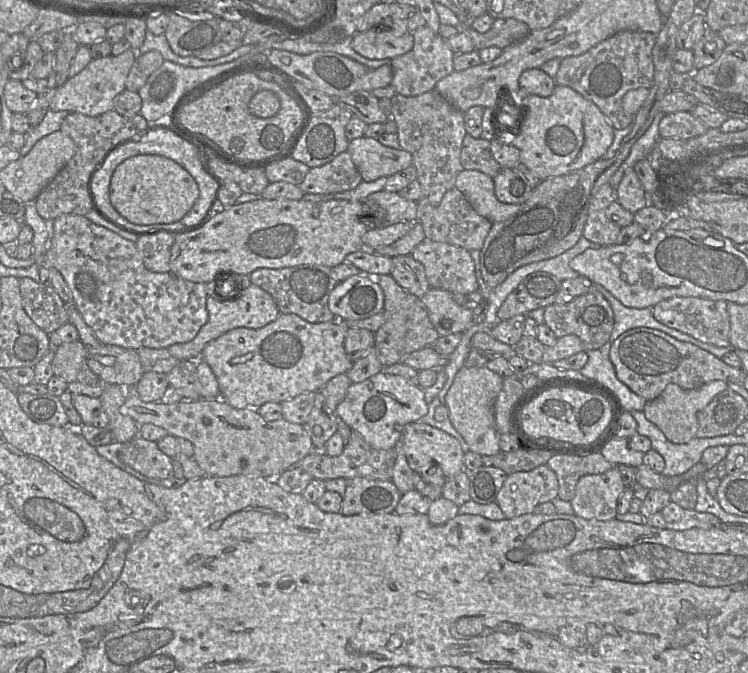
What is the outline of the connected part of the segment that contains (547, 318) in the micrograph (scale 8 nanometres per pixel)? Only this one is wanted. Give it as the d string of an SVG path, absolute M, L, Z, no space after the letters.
M596 289L565 304L553 303L544 308L544 324L557 338L573 334L582 342L585 351L596 350L609 341L614 327L614 313L607 299Z

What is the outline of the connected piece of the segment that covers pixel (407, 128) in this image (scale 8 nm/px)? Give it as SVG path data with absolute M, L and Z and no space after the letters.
M435 89L412 97L396 93L390 100L390 115L397 124L399 147L412 156L412 166L422 189L422 198L432 206L437 206L444 194L455 186L457 176L464 170L460 163L462 142L467 134L464 113Z

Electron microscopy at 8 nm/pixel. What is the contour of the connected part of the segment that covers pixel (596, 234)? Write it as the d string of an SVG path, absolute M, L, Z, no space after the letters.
M602 185L591 197L582 236L599 246L614 245L621 227L606 216L607 207L617 200L617 188Z

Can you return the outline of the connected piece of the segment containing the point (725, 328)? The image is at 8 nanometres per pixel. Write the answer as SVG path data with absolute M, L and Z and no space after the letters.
M674 296L657 303L652 308L652 313L657 321L687 333L701 342L717 347L730 347L730 321L725 300Z

